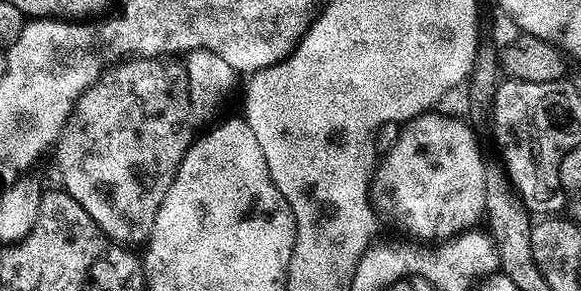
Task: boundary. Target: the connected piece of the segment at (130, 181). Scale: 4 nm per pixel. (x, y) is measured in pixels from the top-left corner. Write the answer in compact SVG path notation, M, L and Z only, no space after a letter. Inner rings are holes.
M133 59L120 67L114 68L107 76L104 76L86 95L75 102L75 108L59 136L57 151L59 151L59 173L63 176L62 188L77 201L89 213L89 219L97 223L97 227L103 232L108 241L119 245L142 246L153 231L153 223L157 219L157 211L163 203L181 167L181 159L187 154L187 149L193 140L191 133L191 104L189 103L189 83L187 82L187 70L182 64L178 65L175 59Z

